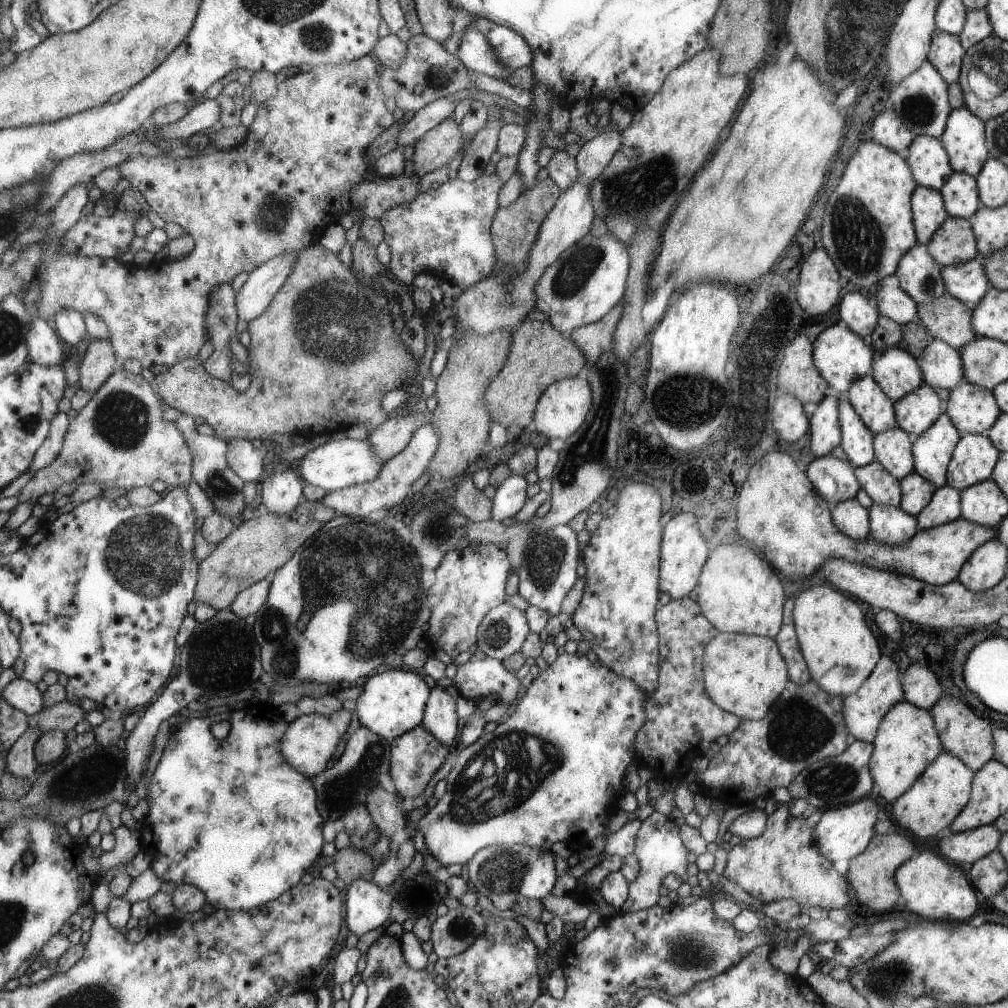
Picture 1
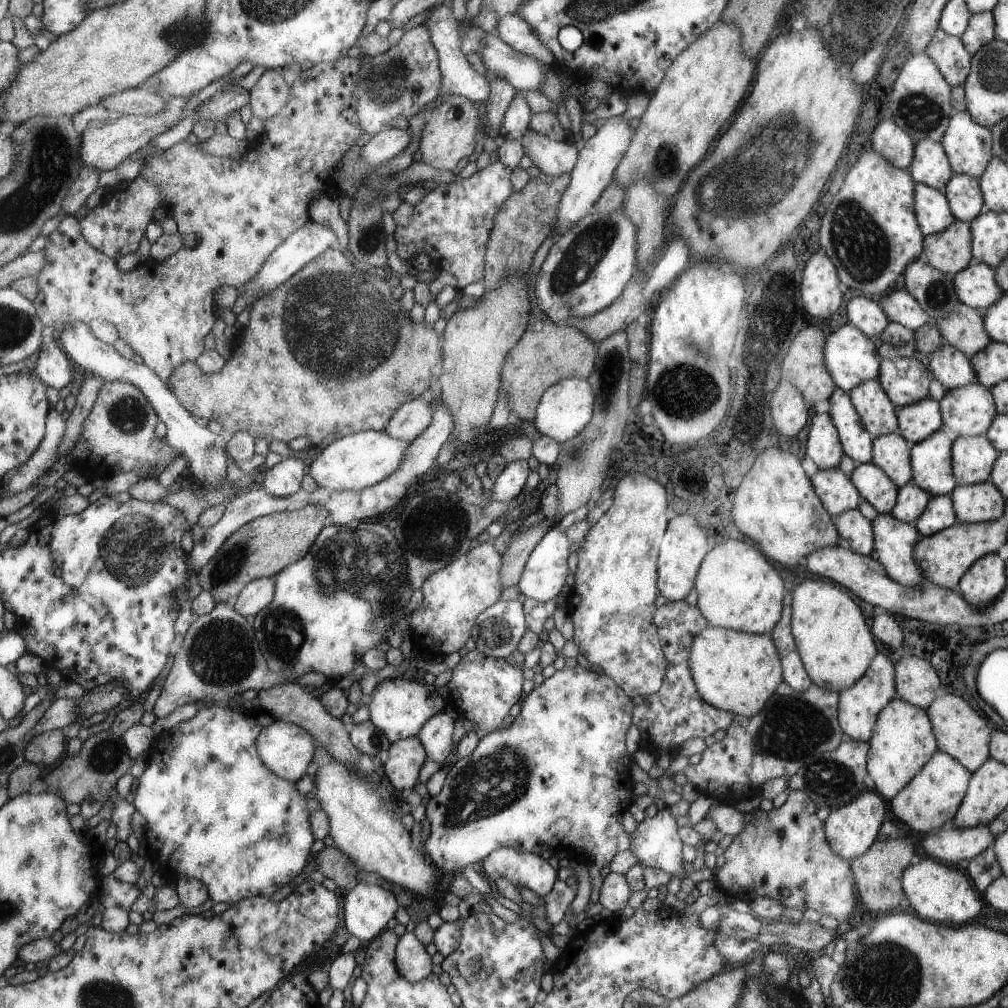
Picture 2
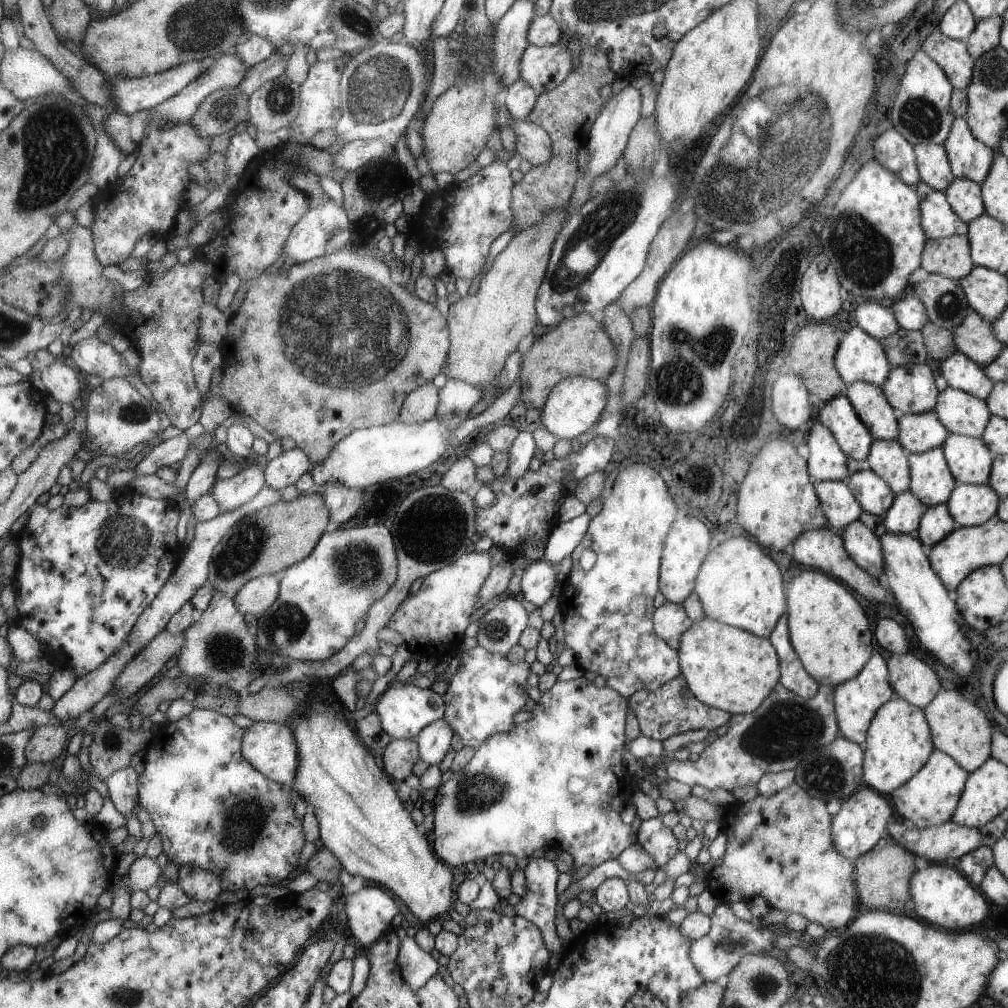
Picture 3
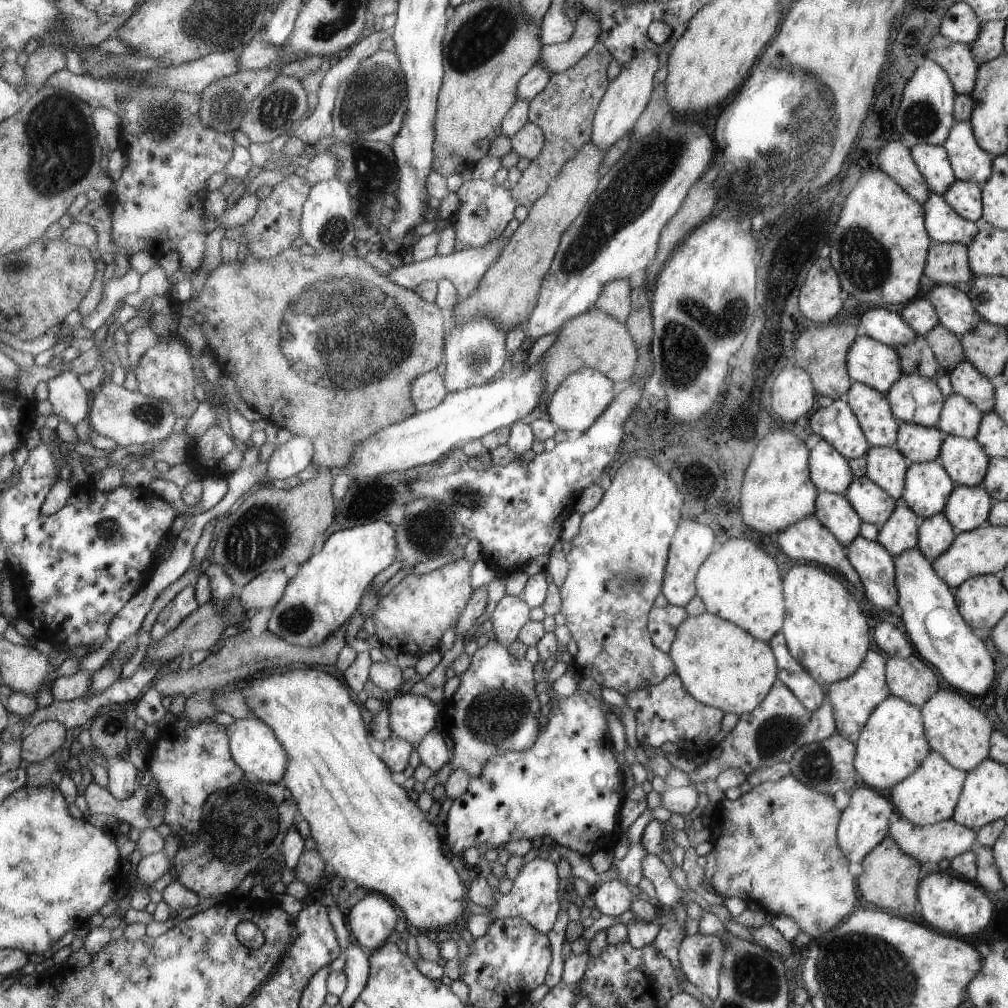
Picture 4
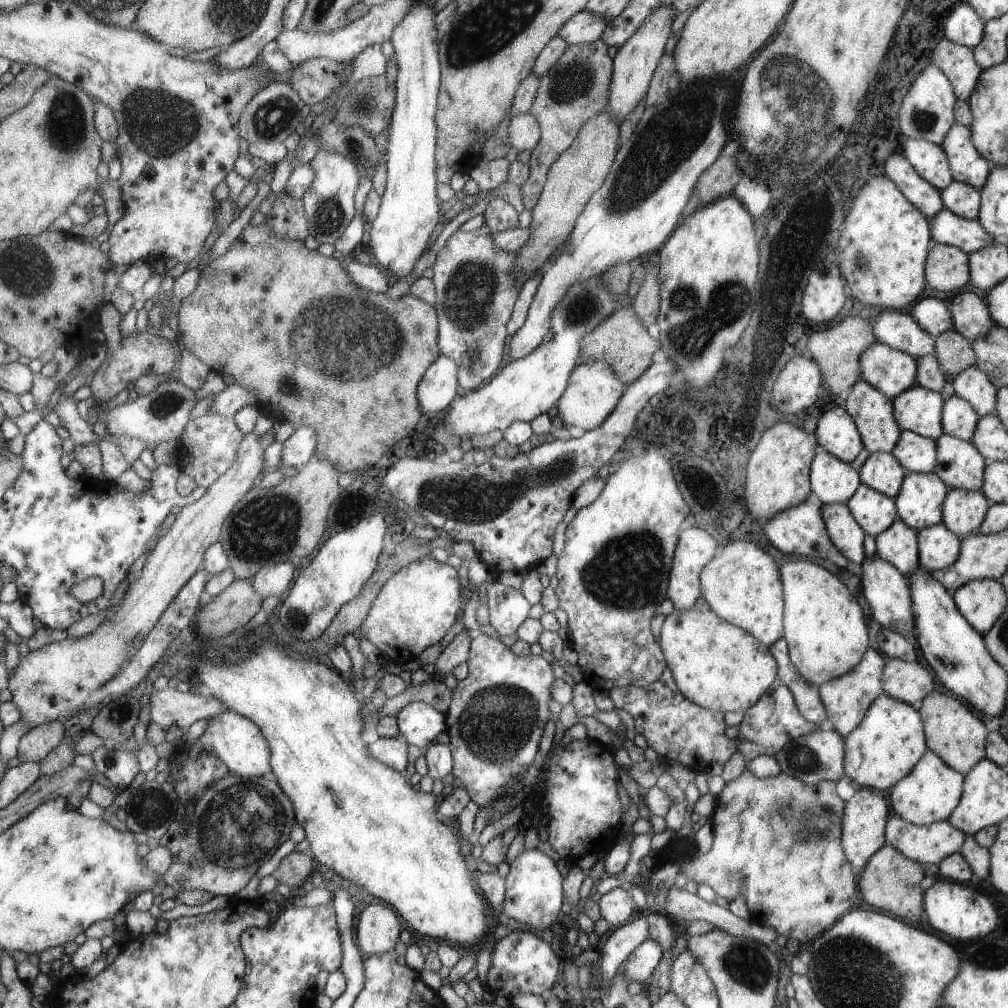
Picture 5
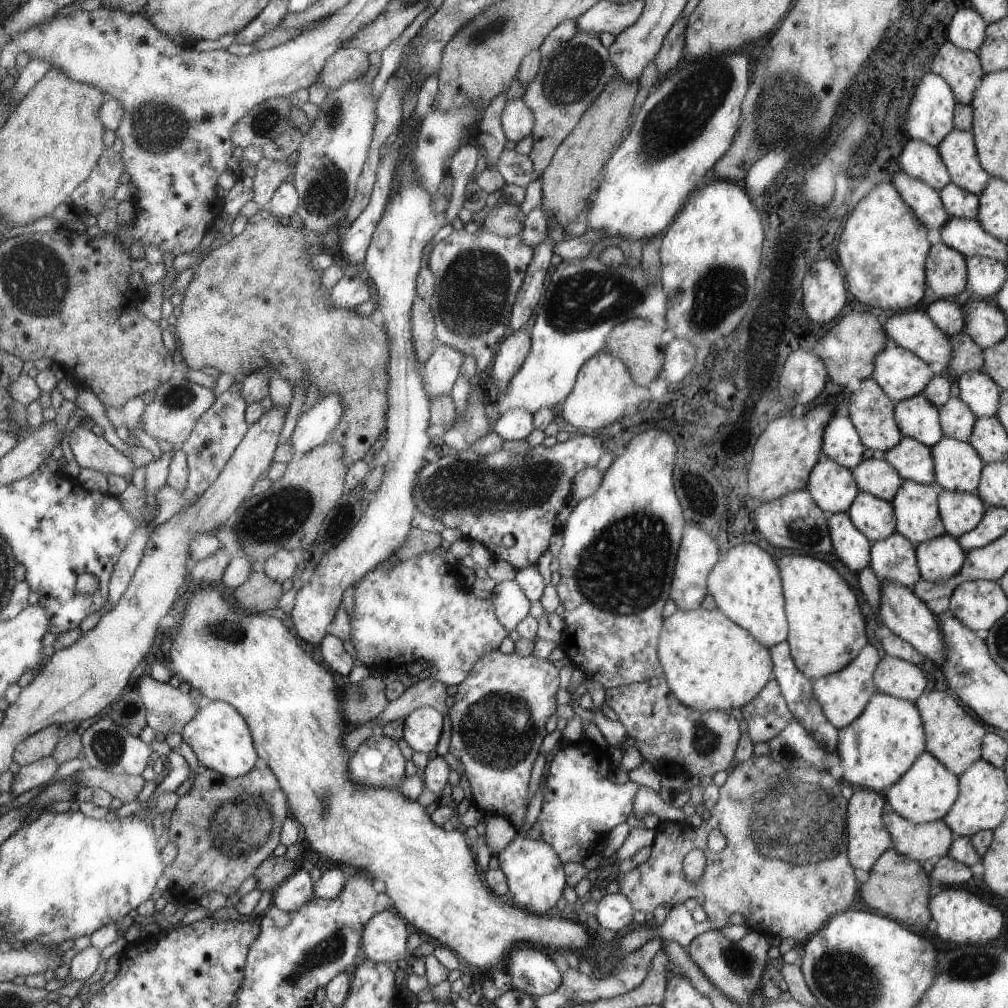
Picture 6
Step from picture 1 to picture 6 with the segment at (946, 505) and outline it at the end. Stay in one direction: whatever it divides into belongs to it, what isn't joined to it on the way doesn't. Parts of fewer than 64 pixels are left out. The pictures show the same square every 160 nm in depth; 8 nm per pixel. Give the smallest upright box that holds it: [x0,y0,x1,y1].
[916,533,965,581]

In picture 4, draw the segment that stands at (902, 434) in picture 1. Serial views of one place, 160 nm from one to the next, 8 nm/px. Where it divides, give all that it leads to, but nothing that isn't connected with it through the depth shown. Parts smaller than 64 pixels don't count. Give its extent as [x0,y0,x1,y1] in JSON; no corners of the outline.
[865,447,912,498]

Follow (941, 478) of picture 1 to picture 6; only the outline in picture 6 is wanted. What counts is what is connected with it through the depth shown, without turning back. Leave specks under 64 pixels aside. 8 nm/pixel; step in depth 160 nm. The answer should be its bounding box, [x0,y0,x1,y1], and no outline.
[892,480,944,545]

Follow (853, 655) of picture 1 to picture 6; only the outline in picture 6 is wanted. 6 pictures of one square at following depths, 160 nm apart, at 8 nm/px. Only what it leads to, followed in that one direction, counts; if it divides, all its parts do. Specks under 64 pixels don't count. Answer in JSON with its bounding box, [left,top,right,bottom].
[778,554,867,681]

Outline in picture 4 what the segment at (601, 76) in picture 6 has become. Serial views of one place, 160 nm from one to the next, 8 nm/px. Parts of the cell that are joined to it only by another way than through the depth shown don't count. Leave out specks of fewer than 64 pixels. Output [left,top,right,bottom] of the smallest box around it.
[509,41,612,210]

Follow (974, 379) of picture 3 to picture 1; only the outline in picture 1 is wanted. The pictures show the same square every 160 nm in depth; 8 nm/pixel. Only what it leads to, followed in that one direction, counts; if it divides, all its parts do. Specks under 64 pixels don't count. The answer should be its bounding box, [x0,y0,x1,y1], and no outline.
[916,339,963,389]

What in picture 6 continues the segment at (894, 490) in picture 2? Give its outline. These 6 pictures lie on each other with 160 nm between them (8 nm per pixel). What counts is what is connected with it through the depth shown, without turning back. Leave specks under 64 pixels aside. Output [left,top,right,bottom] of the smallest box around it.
[846,491,896,542]

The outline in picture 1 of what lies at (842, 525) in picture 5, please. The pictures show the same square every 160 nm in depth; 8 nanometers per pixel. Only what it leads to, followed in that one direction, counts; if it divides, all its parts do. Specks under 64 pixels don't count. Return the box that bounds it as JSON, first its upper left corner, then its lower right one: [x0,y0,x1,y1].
[806,452,860,508]

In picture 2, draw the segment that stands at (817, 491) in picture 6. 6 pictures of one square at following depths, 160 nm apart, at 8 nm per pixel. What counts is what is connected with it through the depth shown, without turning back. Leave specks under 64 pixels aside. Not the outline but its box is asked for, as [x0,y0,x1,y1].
[804,413,843,469]

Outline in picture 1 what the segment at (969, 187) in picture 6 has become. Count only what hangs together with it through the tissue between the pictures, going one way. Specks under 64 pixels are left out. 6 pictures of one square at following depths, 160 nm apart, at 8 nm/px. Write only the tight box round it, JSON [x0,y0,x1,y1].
[939,107,988,176]

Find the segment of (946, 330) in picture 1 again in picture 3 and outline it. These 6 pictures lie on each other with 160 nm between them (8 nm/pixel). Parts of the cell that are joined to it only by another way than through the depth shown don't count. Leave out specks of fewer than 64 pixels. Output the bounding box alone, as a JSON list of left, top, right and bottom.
[950,308,1003,368]

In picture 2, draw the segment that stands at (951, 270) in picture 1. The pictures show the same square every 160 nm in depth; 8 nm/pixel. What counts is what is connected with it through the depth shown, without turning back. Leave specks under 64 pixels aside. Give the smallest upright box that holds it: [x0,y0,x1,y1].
[952,262,1003,312]

